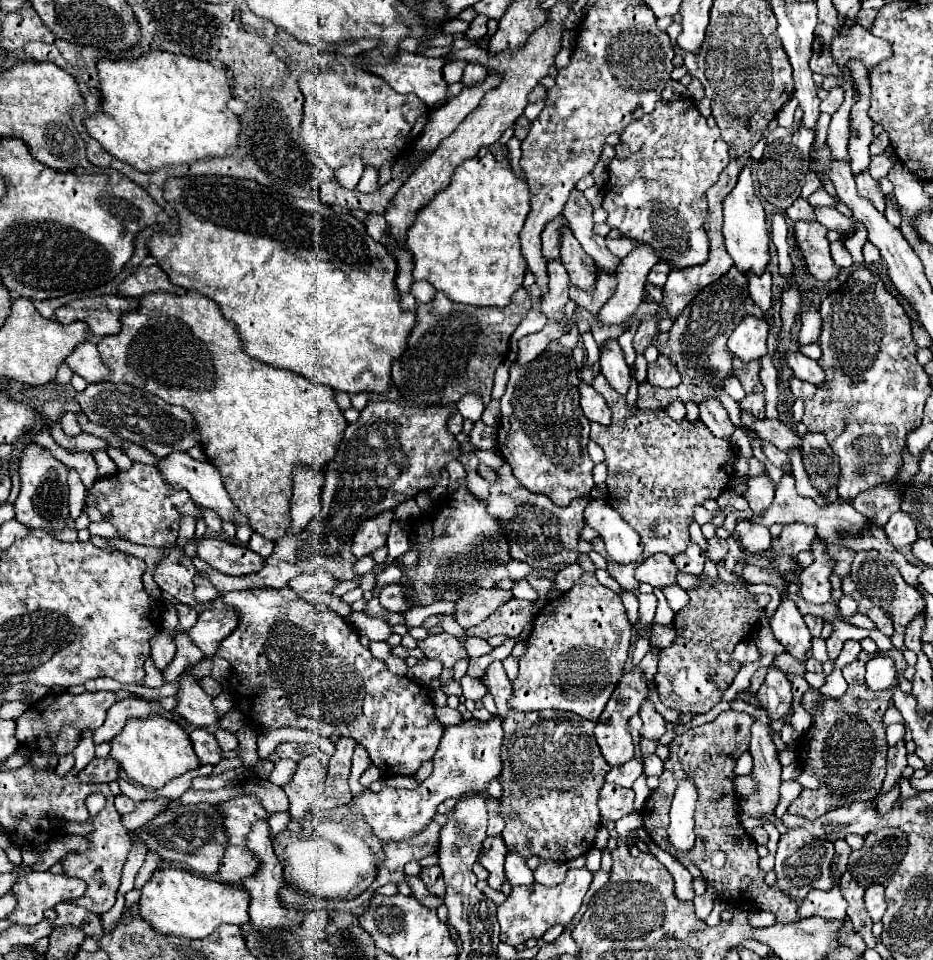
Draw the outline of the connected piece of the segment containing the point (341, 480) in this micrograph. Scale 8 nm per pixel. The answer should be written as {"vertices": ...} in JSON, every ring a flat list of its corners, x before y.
{"vertices":[[370,402,360,418,352,424,346,426,344,436,338,444,336,456,326,464,326,482,322,488,322,510,310,524,298,532,298,534,286,534,282,536,272,552,272,558,268,556,264,560,264,568,254,574,246,576,222,576,214,570,202,570,202,574,212,582,212,586,222,594,222,592,232,592,232,590,252,590,252,588,282,588,288,584,298,574,304,572,314,572,316,568,324,568,332,572,338,580,352,580,356,578,352,566,356,562,356,556,350,552,352,546,352,536,354,528,370,516,376,516,384,510,396,508,400,502,406,502,408,498,414,498,420,490,432,488,440,482,440,470,450,462,456,460,462,450,458,440,448,432,448,416,456,412,456,406,428,406,428,408,418,408,418,406,400,406,394,402]]}

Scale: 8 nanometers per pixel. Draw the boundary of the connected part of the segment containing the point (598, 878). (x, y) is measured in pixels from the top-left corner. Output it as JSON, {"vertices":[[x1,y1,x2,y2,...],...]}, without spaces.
{"vertices":[[601,868,594,874,592,884,590,885,590,888,584,897,583,905,578,912,580,917,583,916,586,908,588,908,588,902,590,901,590,898,592,898,592,896,594,896,594,894,599,891,599,888,601,888,602,885,608,882,609,877,610,875]]}

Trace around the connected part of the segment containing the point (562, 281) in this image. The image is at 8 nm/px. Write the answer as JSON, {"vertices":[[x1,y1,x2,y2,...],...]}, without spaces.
{"vertices":[[560,258,548,262,548,278,550,278,548,294,542,298,542,308,540,310,548,318,566,320,566,316,564,316,562,310,564,310,564,306,568,302,570,282,568,282,568,274,566,274,566,268,562,266,562,260]]}

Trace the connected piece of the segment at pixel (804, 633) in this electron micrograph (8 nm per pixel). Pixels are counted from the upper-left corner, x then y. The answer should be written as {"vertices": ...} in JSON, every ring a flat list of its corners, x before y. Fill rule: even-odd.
{"vertices":[[784,598,770,620,770,628,774,638,792,654,796,660,806,662,806,652,810,650,810,632,804,624,802,614,798,612,796,604,790,598]]}

